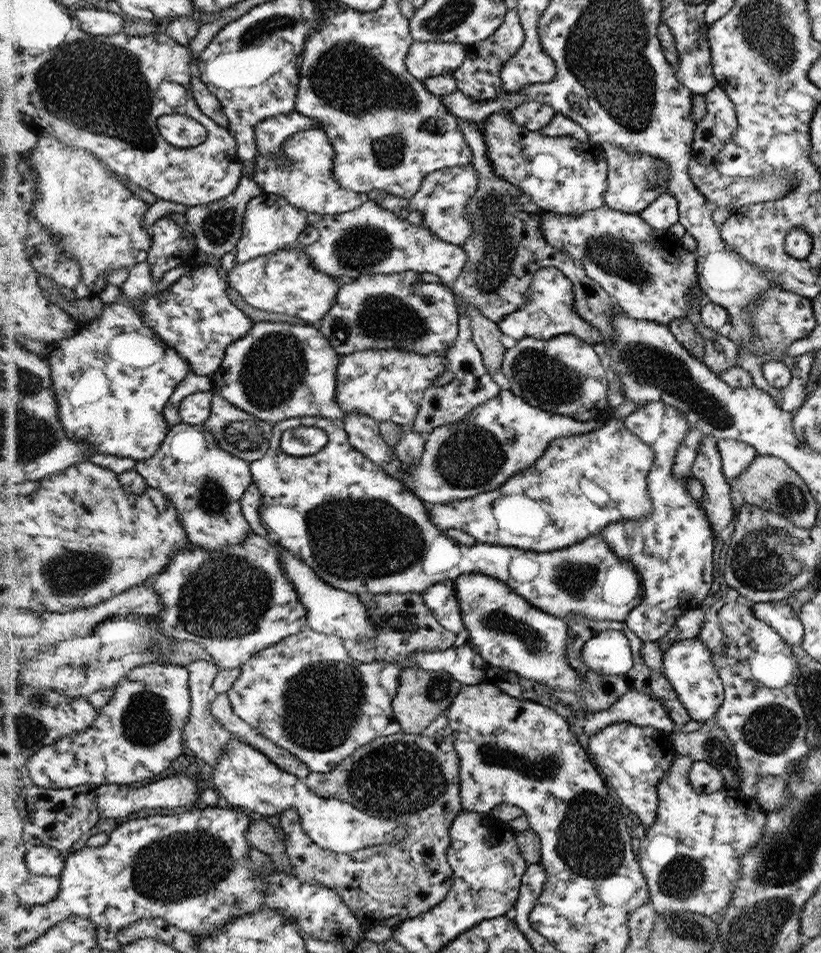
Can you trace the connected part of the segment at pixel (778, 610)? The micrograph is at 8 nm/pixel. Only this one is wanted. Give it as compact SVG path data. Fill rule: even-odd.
M783 601L753 603L753 614L756 614L764 622L769 623L785 642L792 645L800 645L804 634L804 625L800 622L799 612L794 612L792 607Z

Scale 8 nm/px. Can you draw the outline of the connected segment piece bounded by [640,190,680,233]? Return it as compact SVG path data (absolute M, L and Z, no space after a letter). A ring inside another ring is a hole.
M669 190L661 194L648 208L642 210L640 216L651 227L663 233L679 221L680 214L678 205L676 197L672 196Z

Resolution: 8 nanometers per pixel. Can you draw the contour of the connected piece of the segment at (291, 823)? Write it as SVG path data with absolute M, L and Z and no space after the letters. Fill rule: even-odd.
M445 713L438 716L420 734L400 732L377 738L350 757L346 757L331 772L311 772L302 781L310 792L321 798L336 798L353 804L356 809L368 815L399 820L407 824L407 830L406 839L396 845L390 844L385 848L376 845L340 855L315 844L310 836L306 835L298 811L288 809L279 816L280 828L286 837L286 854L300 880L317 882L320 886L336 890L366 929L378 924L395 928L402 921L414 919L442 903L454 881L453 867L448 861L448 851L452 845L449 830L458 814L464 810L461 802L460 758L456 751L453 730L449 726L449 718Z

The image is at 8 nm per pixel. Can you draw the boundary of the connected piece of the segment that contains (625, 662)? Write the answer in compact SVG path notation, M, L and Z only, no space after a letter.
M603 630L587 640L581 662L593 673L618 675L633 667L633 653L627 636L619 630Z

